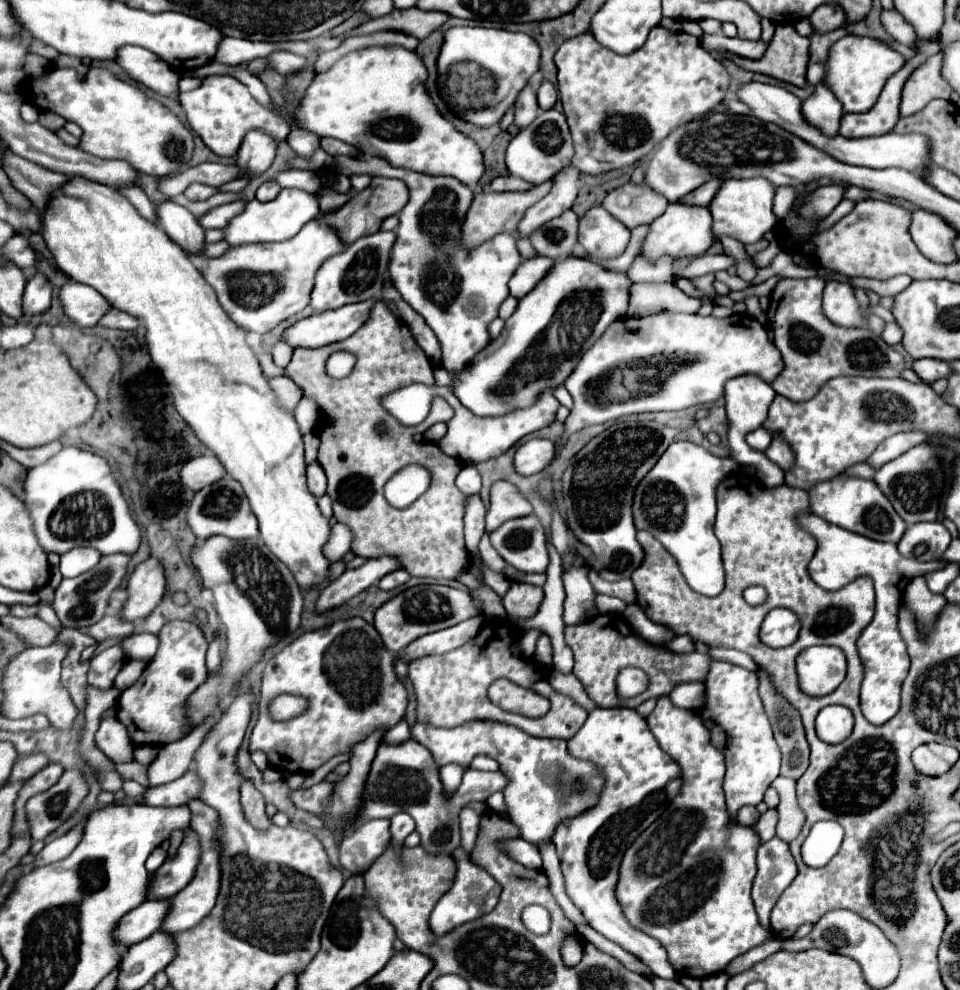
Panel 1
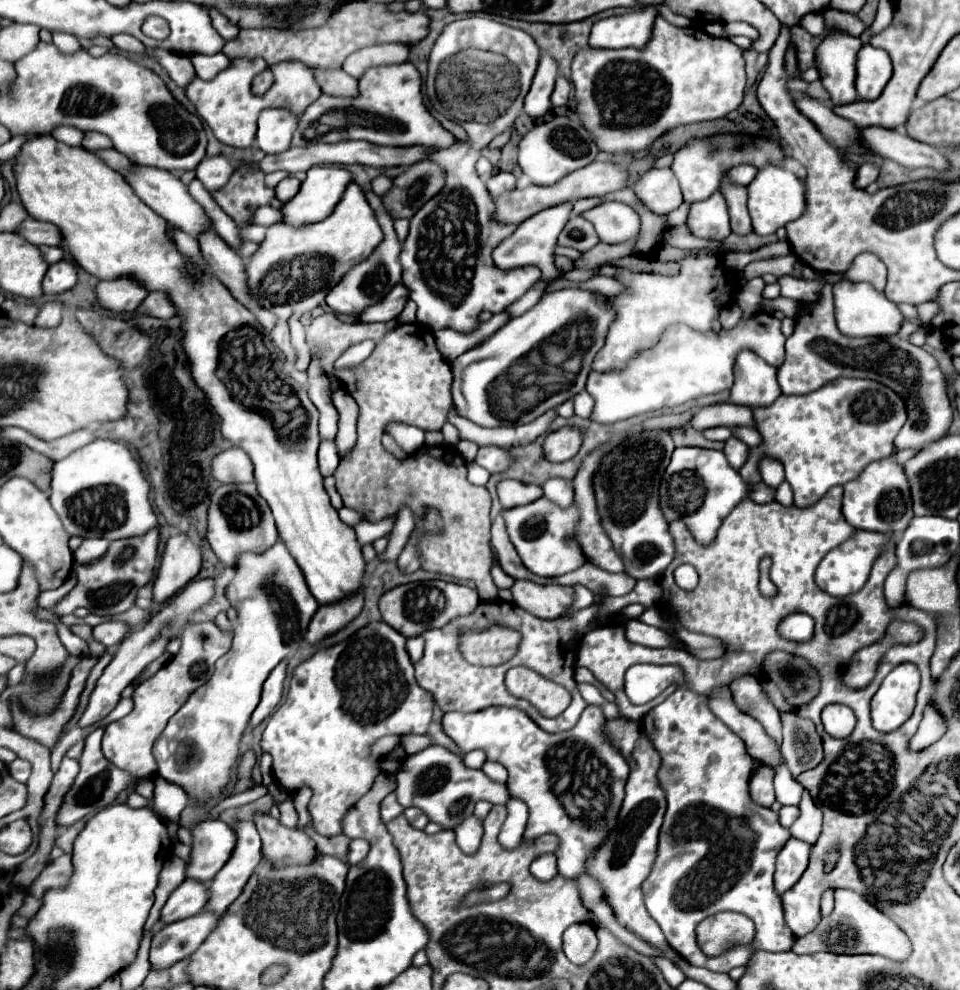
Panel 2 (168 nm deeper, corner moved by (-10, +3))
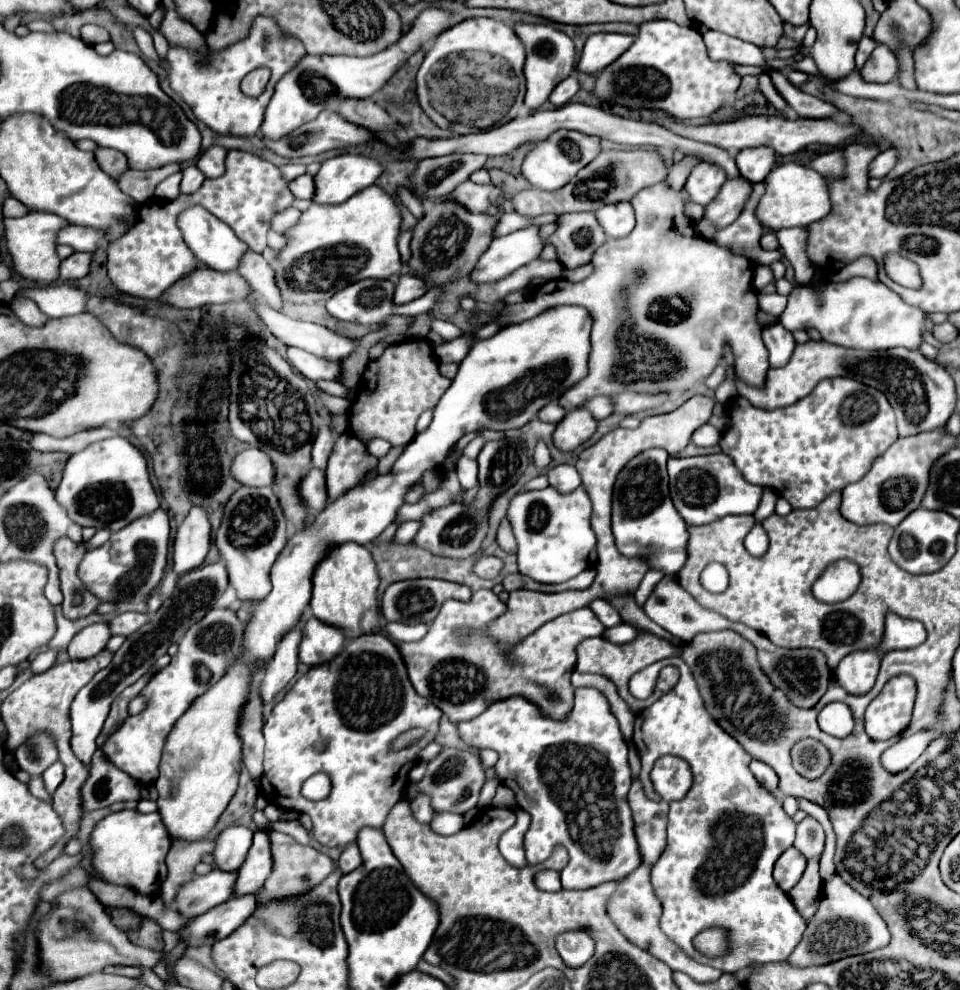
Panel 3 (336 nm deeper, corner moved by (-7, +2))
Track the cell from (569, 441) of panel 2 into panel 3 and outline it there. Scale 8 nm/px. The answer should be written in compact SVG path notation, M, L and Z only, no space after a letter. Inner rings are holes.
M578 407L570 411L564 417L564 421L556 425L552 441L560 451L574 451L584 441L588 441L594 431L596 431L596 421L584 407Z

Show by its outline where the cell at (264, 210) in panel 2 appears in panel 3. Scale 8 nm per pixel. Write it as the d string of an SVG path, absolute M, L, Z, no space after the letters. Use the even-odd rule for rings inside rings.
M288 207L288 209L280 211L280 213L276 213L276 215L272 217L270 225L272 225L272 229L274 229L274 231L284 233L284 231L286 231L286 229L290 229L292 225L296 225L298 217L300 217L300 211L298 211L298 209L294 209L294 207Z

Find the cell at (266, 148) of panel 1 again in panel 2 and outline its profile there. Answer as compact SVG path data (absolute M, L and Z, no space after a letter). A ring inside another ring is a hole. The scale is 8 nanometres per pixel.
M267 108L259 114L259 130L255 144L265 154L285 152L291 144L291 136L297 128L299 116L289 108Z

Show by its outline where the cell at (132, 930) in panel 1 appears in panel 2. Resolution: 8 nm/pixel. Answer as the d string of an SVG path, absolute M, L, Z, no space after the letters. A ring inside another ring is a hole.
M185 878L181 886L177 886L173 890L173 894L169 896L169 900L163 906L163 914L161 920L165 924L189 918L199 914L209 900L209 888L203 882L197 882L193 878Z

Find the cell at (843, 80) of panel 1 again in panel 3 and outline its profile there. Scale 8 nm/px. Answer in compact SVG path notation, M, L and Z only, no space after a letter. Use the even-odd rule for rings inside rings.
M876 45L858 73L868 83L888 83L898 75L898 59L886 45Z

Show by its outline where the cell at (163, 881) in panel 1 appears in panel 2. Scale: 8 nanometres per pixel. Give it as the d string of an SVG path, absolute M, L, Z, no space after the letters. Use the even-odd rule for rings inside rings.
M209 820L197 824L191 828L191 832L193 832L193 852L191 852L191 864L187 866L187 878L211 882L215 874L229 860L237 836L233 828L221 820Z

